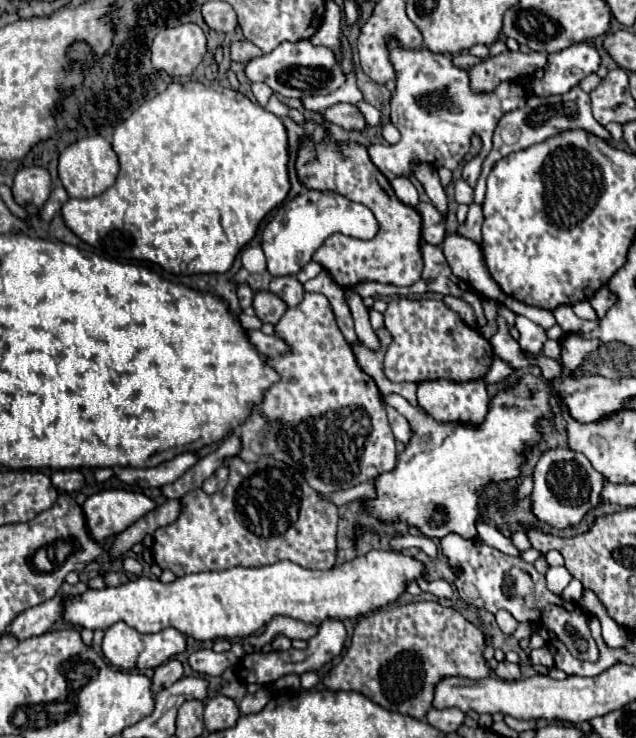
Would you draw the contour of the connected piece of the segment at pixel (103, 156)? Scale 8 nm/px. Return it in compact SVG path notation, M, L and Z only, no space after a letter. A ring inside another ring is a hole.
M87 136L67 146L59 156L59 178L71 198L93 198L105 192L117 178L119 160L103 136Z

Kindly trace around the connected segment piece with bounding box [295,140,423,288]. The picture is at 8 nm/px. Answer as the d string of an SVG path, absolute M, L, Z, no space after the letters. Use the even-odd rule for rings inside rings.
M305 140L299 148L295 168L305 188L339 192L345 198L367 206L377 218L379 232L373 240L357 240L345 234L335 233L329 236L321 244L321 248L313 254L313 260L319 262L339 286L349 288L365 280L385 282L393 286L411 286L421 278L421 268L423 268L421 246L419 246L421 216L415 208L405 206L403 202L397 200L389 180L371 162L365 146L327 144L325 140L321 142Z

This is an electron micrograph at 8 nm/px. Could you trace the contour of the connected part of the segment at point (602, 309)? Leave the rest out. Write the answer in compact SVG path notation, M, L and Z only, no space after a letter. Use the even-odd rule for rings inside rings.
M603 286L601 290L595 292L595 296L593 296L593 300L591 300L591 306L595 308L595 312L597 312L599 320L601 320L601 318L605 316L605 312L607 312L615 302L617 302L617 296L615 296L607 286Z

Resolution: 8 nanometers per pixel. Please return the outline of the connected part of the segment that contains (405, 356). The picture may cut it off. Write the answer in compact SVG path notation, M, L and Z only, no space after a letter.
M395 298L387 304L385 310L385 328L391 332L393 342L385 354L385 376L393 382L415 382L421 380L479 380L487 374L493 350L491 344L473 328L469 328L455 312L451 312L441 300L409 300L409 298Z

